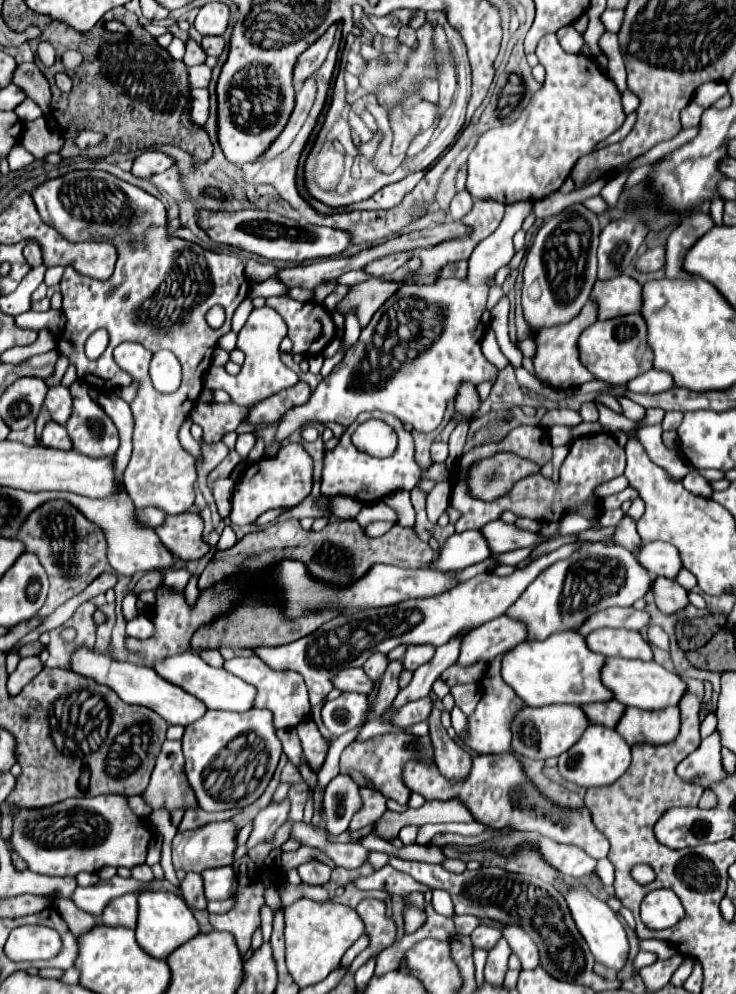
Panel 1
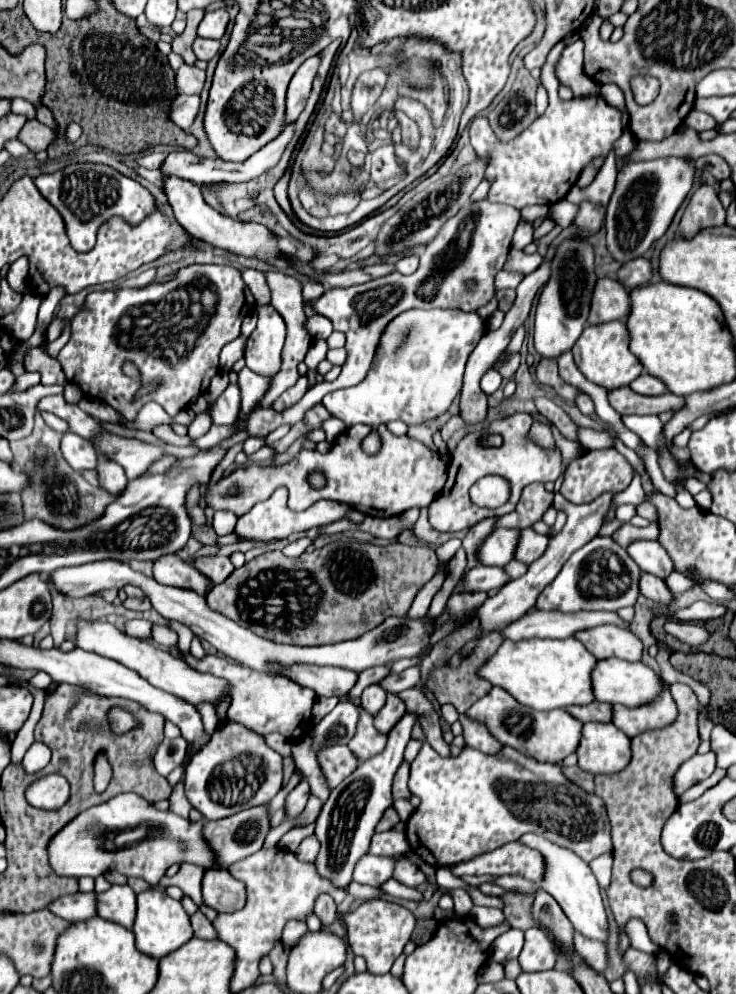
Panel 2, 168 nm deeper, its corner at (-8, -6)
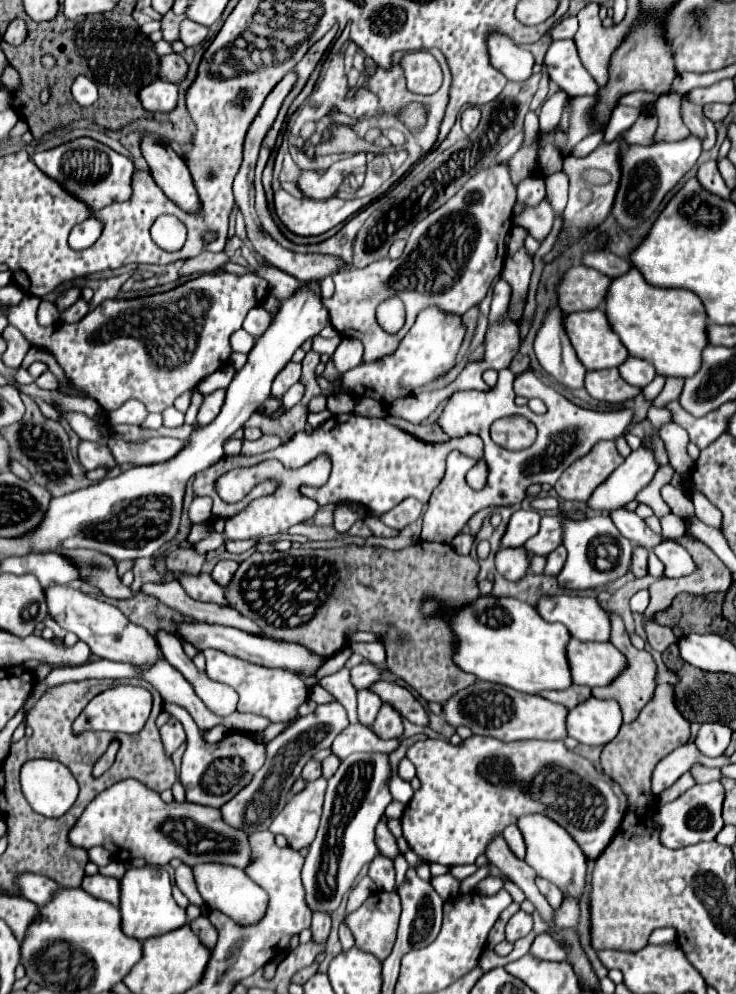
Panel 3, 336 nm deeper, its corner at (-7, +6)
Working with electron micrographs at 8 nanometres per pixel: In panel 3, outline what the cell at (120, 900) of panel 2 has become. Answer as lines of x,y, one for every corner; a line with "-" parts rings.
101,874
85,876
81,888
99,900
107,900
113,906
119,906
119,880
115,878
107,878

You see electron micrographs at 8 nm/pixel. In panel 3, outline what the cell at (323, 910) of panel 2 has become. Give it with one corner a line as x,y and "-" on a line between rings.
315,912
313,922
311,922
311,940
317,944
327,942
331,930
331,918
325,912

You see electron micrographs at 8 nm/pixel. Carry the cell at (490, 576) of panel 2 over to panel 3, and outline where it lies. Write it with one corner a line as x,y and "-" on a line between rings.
501,548
495,558
497,570
503,578
517,582
527,574
529,568
529,552
525,548

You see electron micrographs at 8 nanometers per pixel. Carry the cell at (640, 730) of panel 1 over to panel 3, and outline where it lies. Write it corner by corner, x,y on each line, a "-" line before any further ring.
607,612
609,614
609,620
611,620
611,644
615,648
619,648
619,652
623,652
623,656
627,656
627,668
609,684
609,686
603,686
603,688
591,688
593,696
597,698
613,698
619,702
621,706
621,712
623,712
623,724
629,724
633,722
637,716
639,716
639,710
651,700
653,692
655,692
655,662
651,658
649,652
645,650
635,650
629,642
629,636
627,636
627,630
623,626
623,620
613,614
613,612

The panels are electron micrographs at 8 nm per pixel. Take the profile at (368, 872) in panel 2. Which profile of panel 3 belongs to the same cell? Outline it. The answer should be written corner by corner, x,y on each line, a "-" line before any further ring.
377,856
371,862
369,876
377,884
379,890
385,890
385,892
393,892
395,890
395,868
393,868
393,860
391,858

